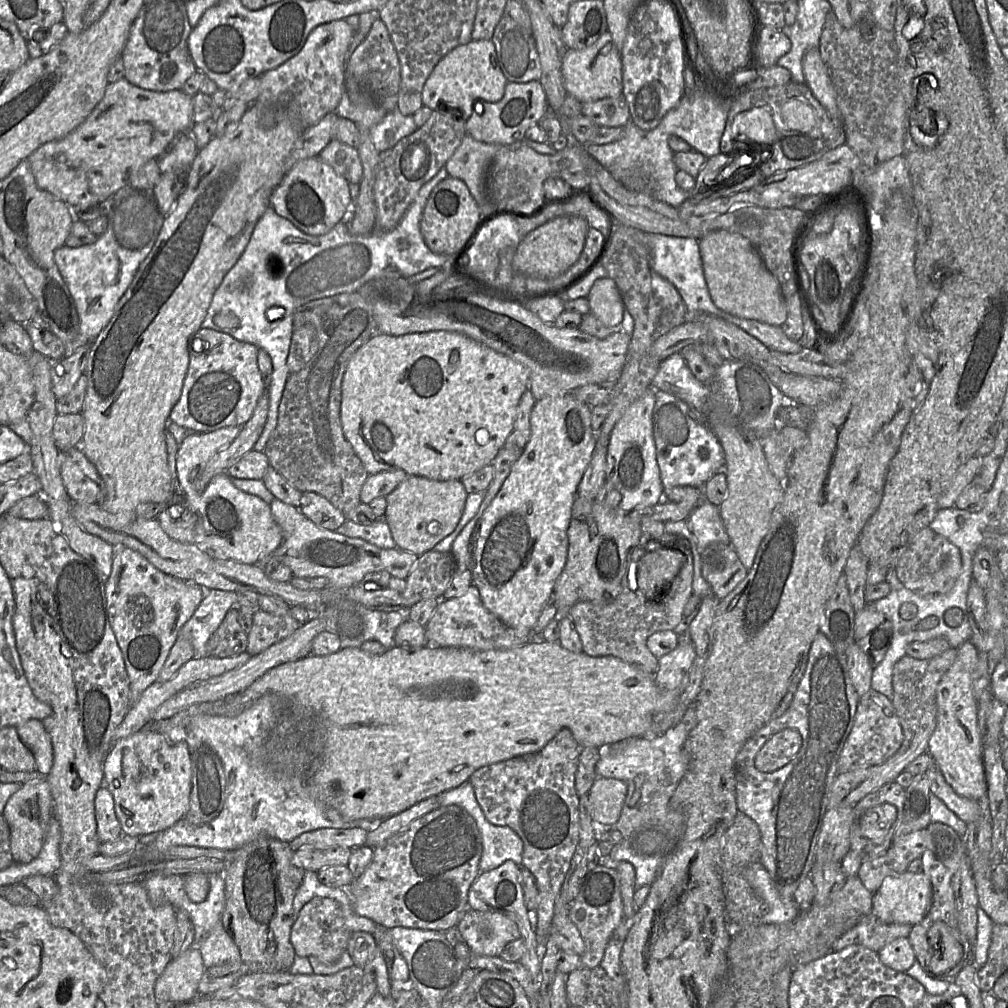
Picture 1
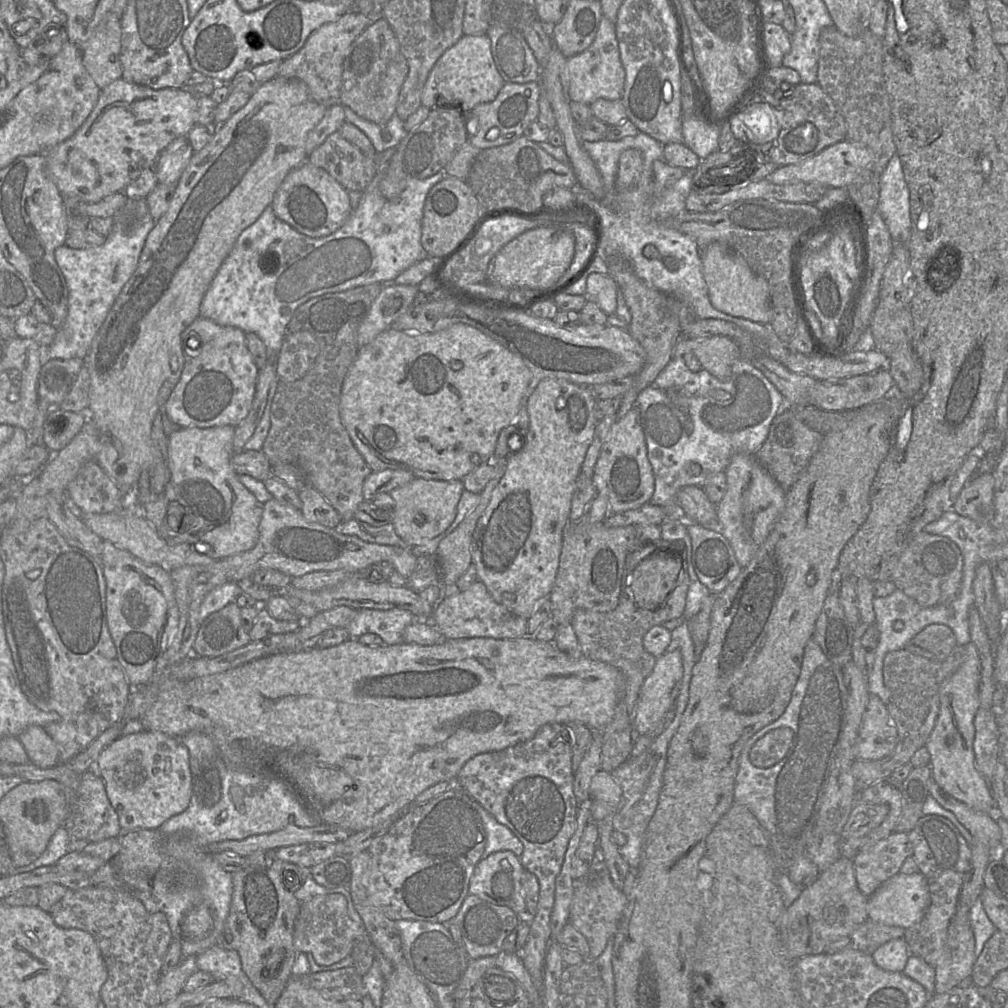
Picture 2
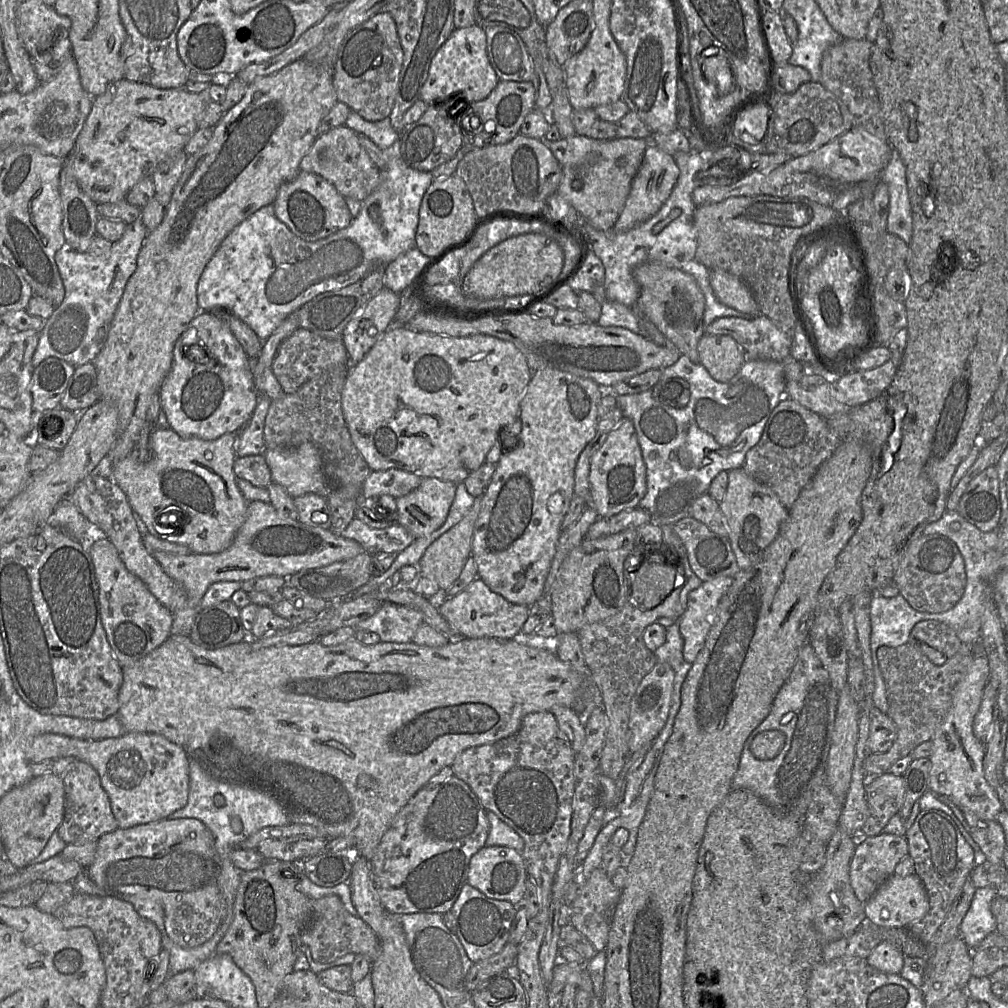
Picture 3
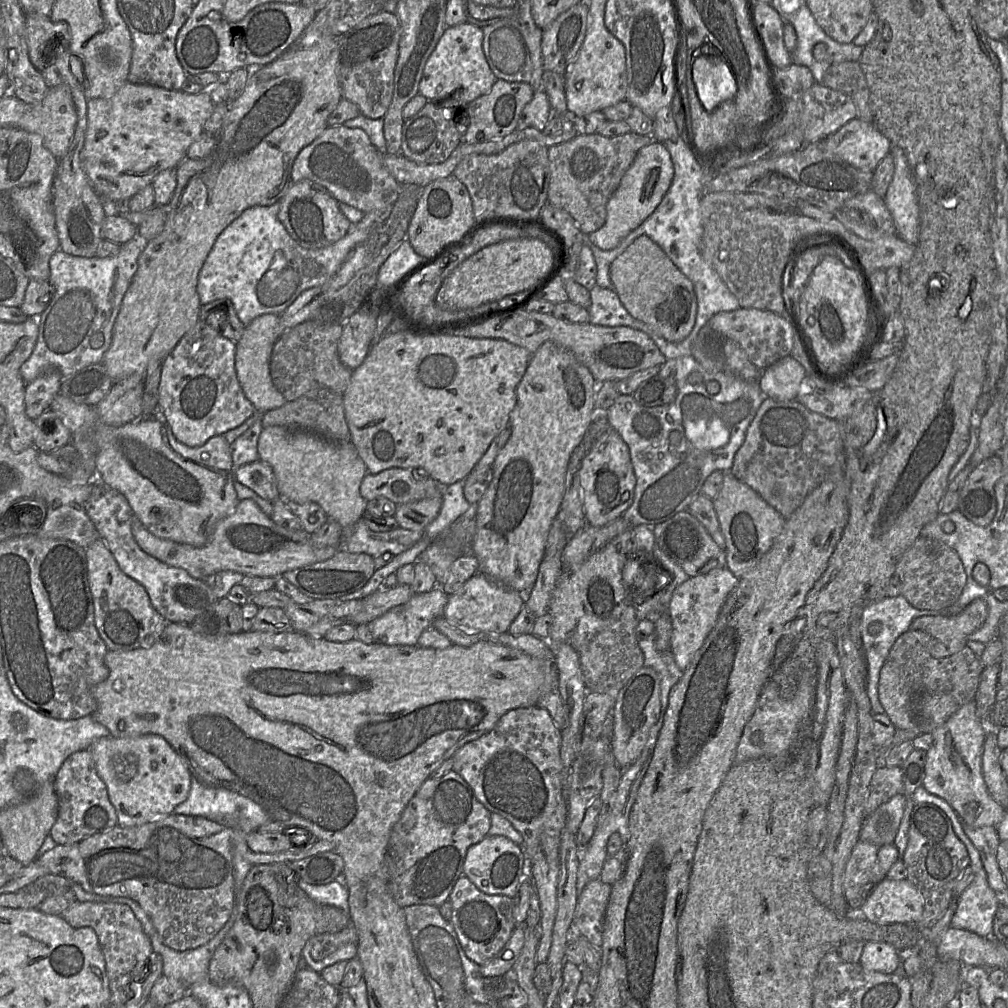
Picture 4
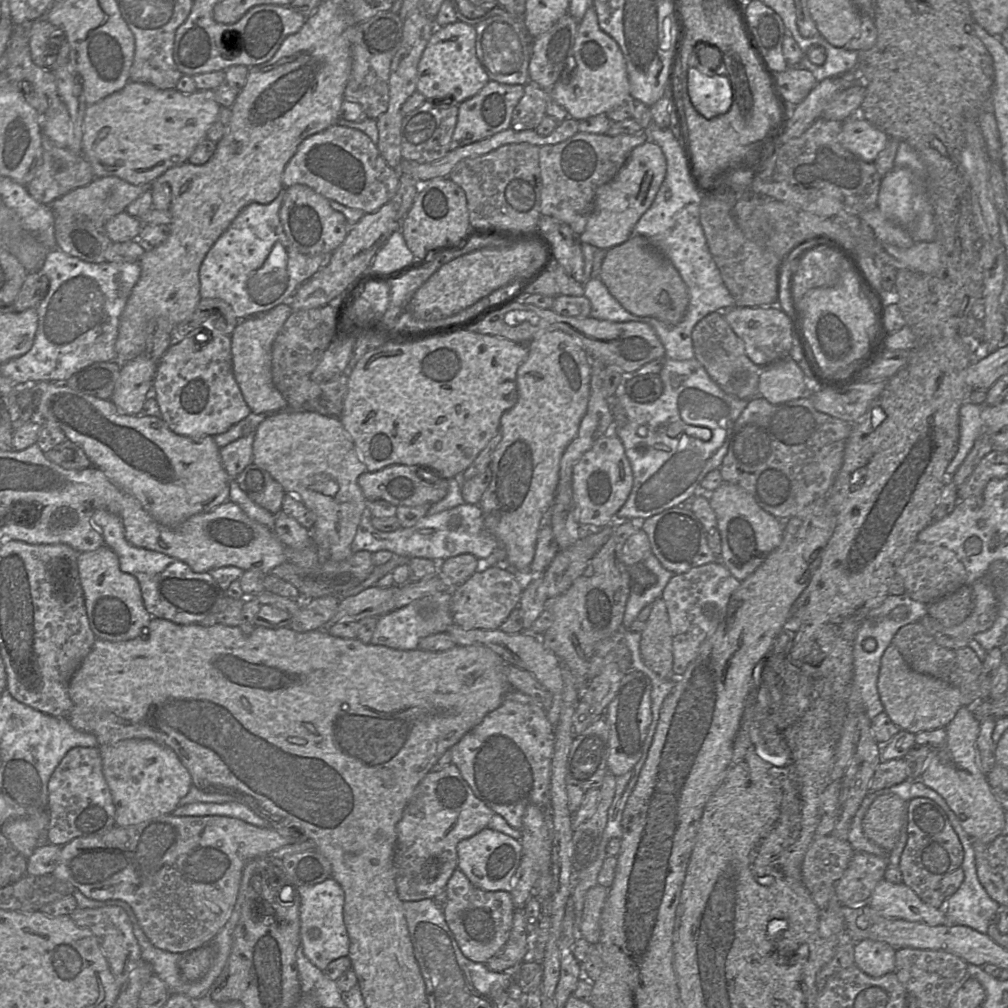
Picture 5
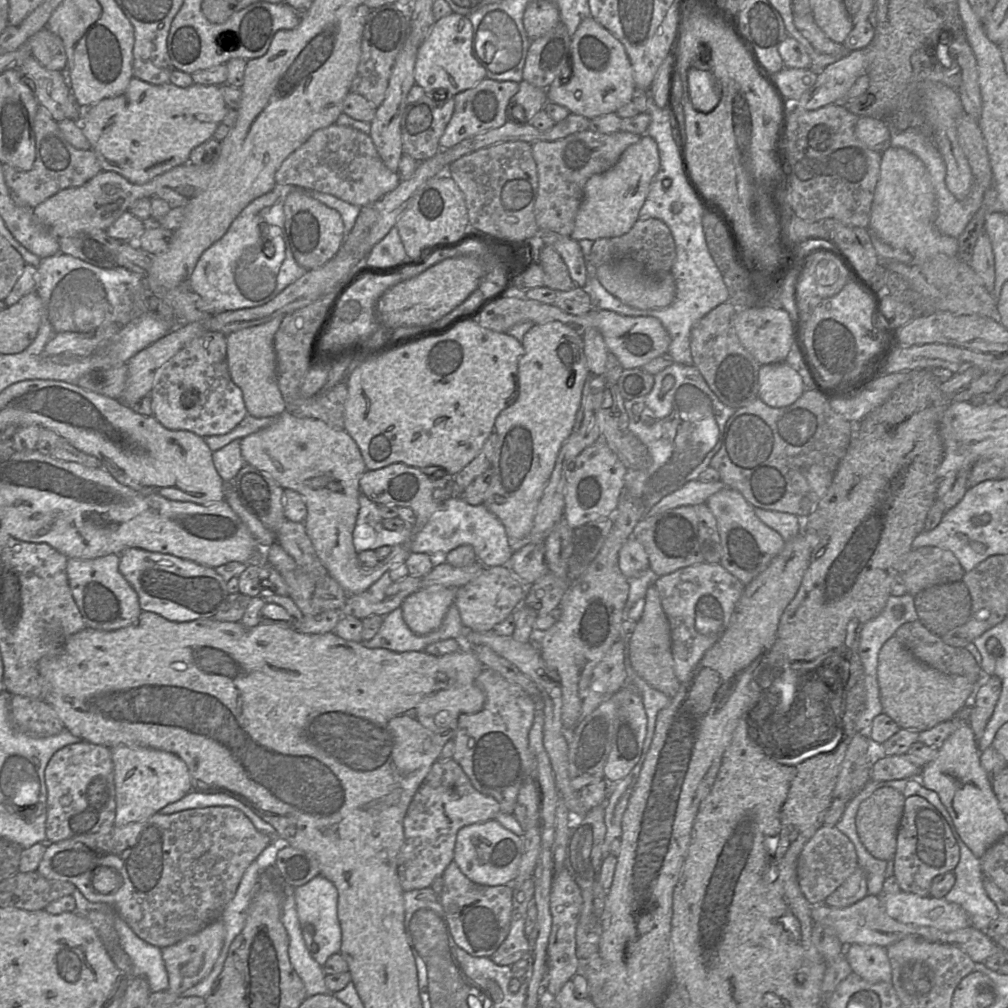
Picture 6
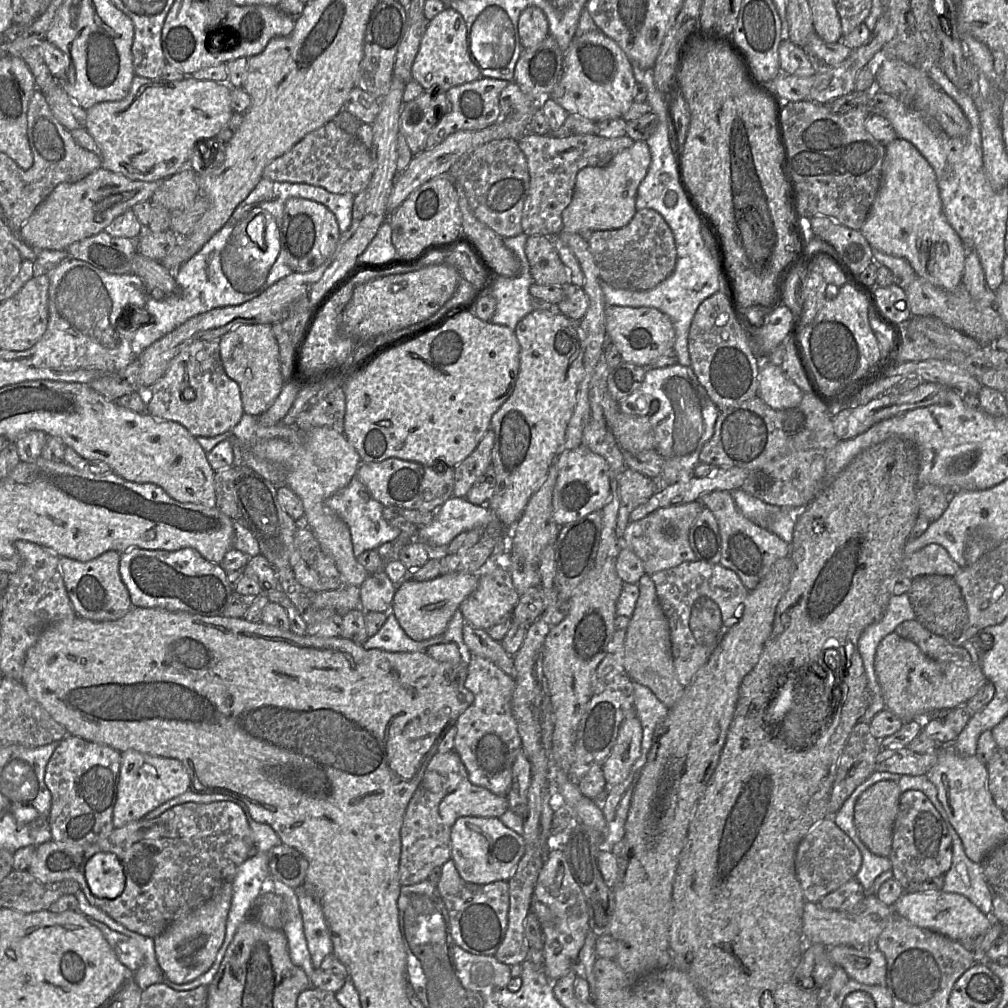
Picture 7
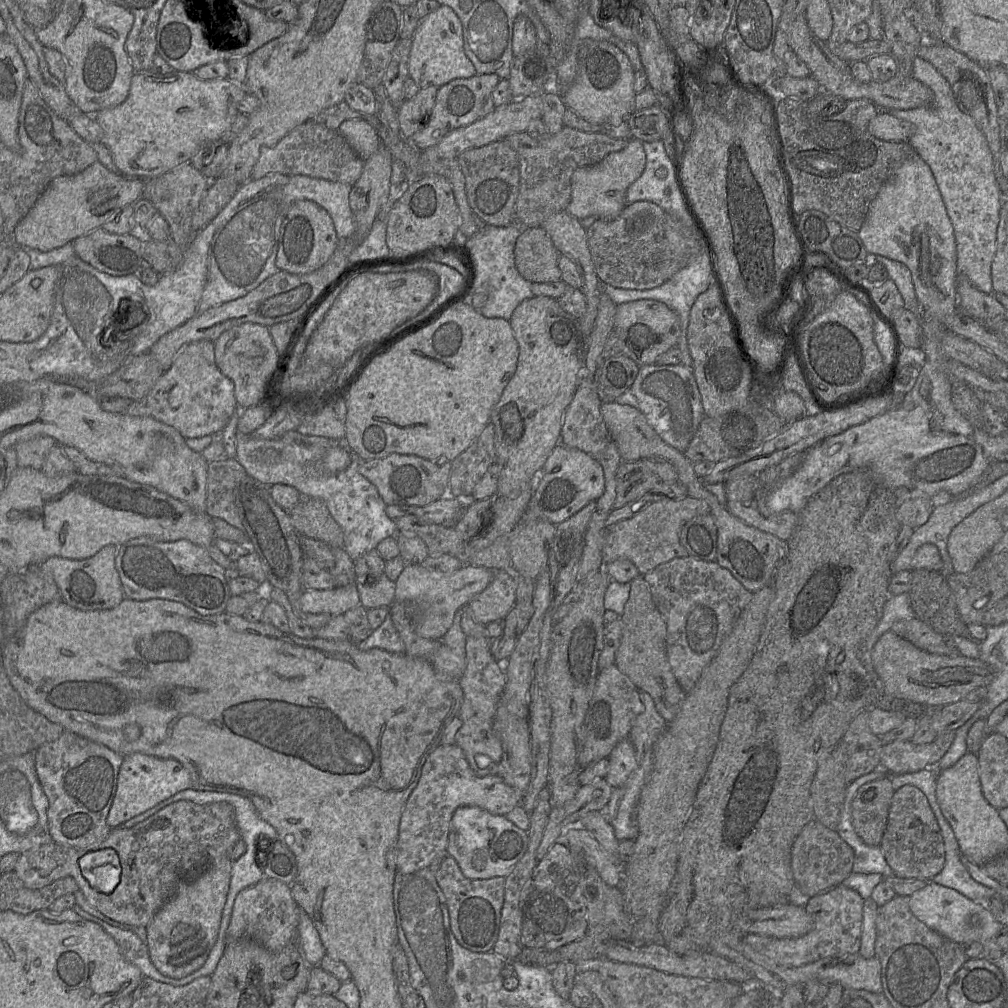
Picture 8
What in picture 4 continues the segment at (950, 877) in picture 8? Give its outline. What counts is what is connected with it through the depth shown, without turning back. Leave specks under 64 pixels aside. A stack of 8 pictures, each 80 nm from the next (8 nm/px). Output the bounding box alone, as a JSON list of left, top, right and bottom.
[951,846,1000,937]

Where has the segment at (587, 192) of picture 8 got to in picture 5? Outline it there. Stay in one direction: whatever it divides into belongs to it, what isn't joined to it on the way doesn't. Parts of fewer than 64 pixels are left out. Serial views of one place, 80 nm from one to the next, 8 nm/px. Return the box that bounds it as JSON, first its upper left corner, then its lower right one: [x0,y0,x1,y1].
[579,141,666,249]

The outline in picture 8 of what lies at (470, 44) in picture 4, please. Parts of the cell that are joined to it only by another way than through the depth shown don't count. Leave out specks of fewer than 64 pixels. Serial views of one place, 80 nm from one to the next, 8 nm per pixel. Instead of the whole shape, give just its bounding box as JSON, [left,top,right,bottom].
[408,5,477,88]

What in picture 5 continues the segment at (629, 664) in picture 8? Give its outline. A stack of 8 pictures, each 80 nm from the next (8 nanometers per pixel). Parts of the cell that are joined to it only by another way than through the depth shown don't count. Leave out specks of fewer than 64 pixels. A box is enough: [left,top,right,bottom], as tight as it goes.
[640,598,672,679]

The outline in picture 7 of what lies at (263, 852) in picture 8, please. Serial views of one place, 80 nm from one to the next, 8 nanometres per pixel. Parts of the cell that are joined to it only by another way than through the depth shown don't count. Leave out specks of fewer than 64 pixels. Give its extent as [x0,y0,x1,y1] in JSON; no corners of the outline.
[268,844,309,889]

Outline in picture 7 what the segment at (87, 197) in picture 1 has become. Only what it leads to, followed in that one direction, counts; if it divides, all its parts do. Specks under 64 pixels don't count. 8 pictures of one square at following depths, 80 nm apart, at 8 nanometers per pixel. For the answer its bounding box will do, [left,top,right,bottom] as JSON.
[86,76,234,182]

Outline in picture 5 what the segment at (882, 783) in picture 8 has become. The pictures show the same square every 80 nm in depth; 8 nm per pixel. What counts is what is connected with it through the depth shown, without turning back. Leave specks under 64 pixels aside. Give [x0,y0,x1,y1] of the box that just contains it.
[863,789,908,852]

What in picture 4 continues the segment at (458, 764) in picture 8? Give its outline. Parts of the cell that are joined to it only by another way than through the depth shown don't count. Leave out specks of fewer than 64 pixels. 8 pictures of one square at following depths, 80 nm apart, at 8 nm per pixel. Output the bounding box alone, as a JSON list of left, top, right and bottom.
[385,769,491,908]

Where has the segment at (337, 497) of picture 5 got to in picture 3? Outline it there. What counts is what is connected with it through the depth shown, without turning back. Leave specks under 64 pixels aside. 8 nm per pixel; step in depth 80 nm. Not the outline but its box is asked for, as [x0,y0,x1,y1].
[264,443,330,498]

